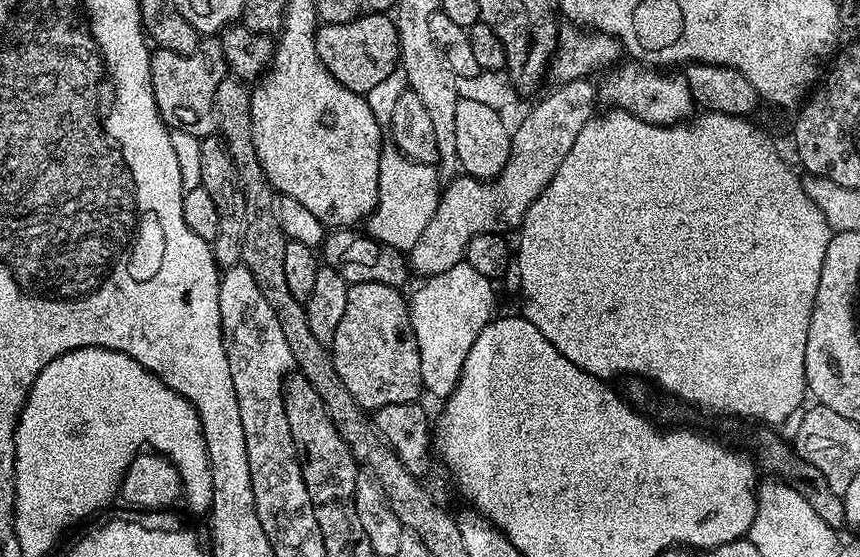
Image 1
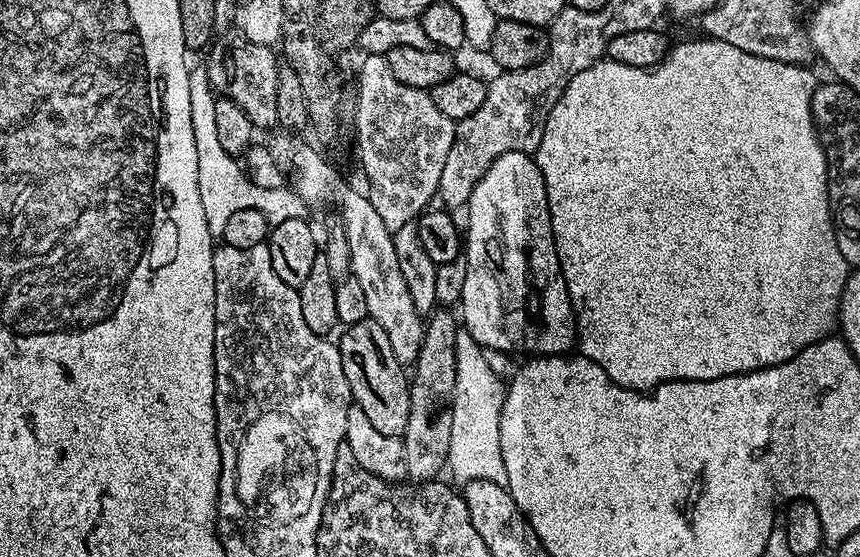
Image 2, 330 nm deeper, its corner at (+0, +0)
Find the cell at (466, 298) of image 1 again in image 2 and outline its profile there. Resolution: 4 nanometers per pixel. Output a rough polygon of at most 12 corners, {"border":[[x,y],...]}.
{"border":[[466,330],[454,342],[451,479],[507,485],[505,381]]}

